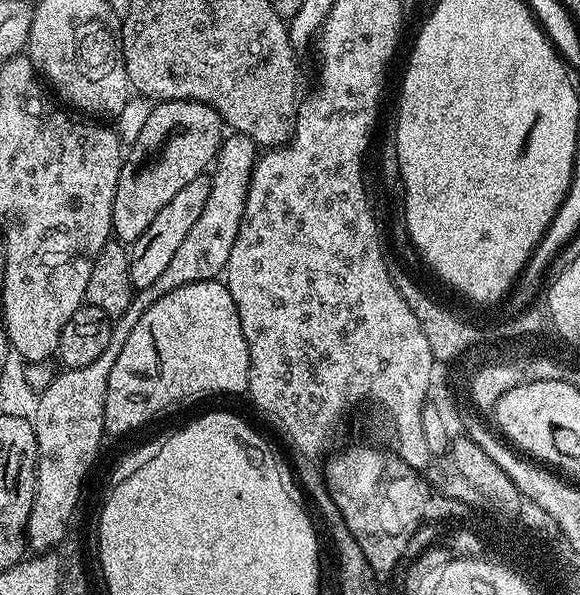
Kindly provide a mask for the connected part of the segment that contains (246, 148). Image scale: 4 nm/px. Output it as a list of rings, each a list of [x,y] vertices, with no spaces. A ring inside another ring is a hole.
[[[231,133],[224,138],[210,172],[209,201],[205,201],[201,217],[197,217],[193,229],[189,229],[185,241],[181,241],[173,261],[169,261],[169,266],[161,272],[157,281],[153,281],[153,285],[136,290],[125,313],[114,316],[108,345],[95,361],[80,368],[60,370],[51,384],[38,392],[36,399],[39,400],[35,403],[33,414],[37,441],[35,504],[27,522],[27,547],[33,549],[32,552],[50,552],[68,538],[67,526],[83,495],[83,482],[99,455],[99,446],[105,440],[103,418],[109,373],[113,373],[113,365],[117,357],[121,357],[121,349],[125,349],[125,341],[129,341],[129,333],[133,333],[145,309],[149,309],[149,305],[165,293],[181,289],[181,285],[219,279],[226,272],[229,253],[233,253],[233,241],[237,241],[237,229],[241,229],[241,217],[245,213],[251,170],[255,167],[256,158],[257,146],[249,136]]]

